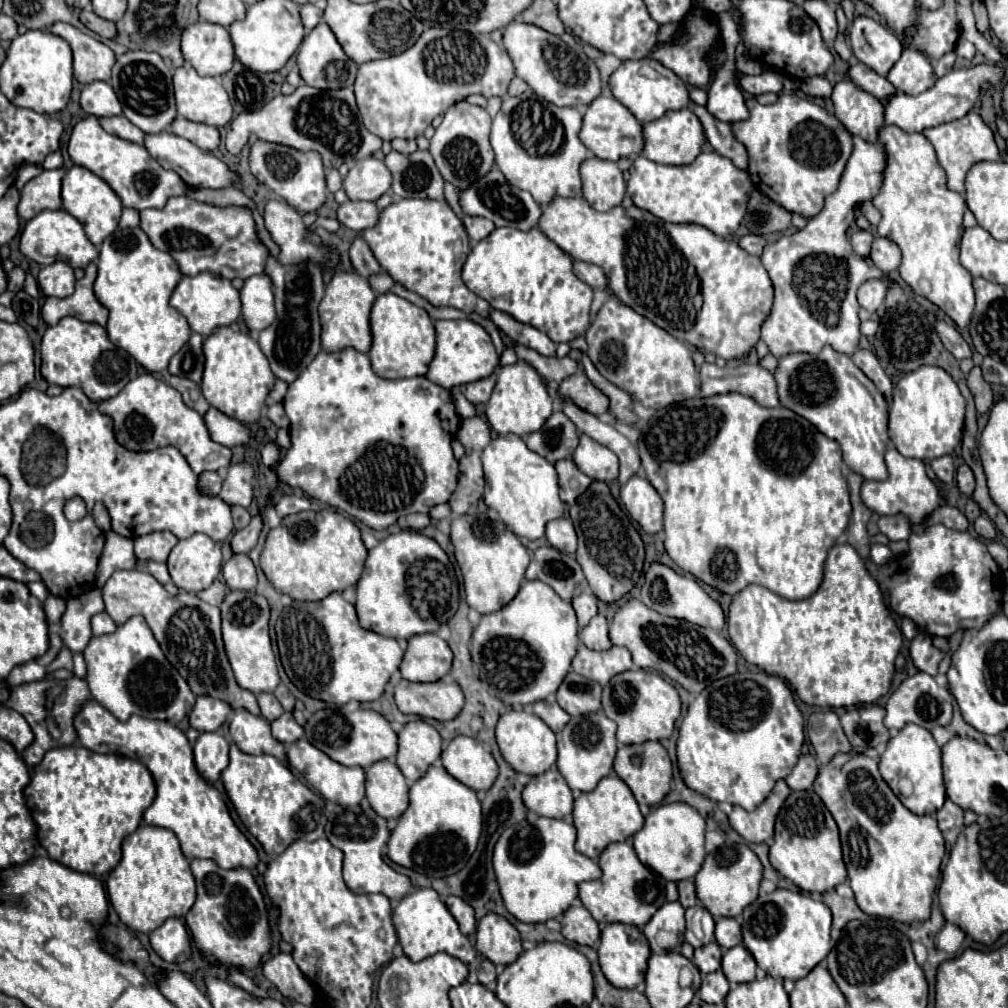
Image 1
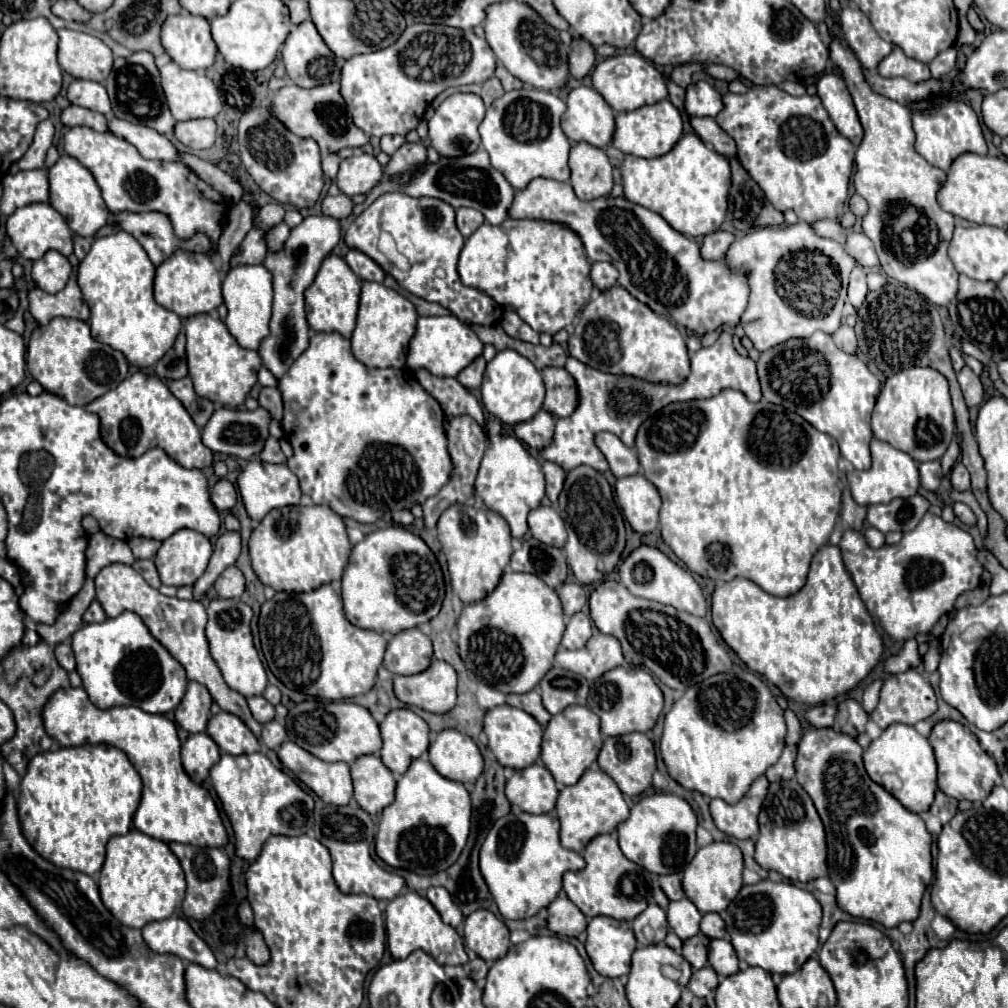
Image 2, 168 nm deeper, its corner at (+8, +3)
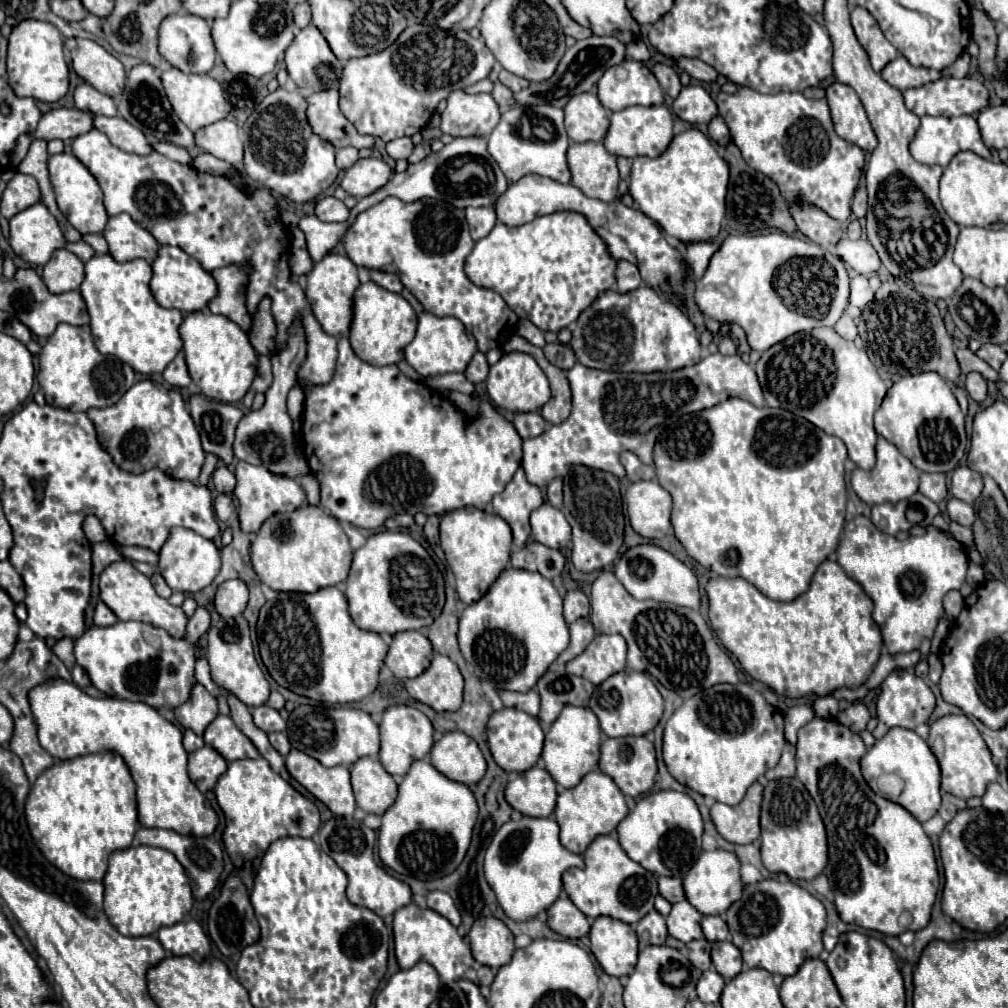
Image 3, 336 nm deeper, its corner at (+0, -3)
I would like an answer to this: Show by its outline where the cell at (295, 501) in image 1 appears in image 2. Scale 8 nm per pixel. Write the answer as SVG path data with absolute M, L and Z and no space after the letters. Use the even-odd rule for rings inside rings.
M259 458L251 460L243 466L243 470L237 476L237 490L241 494L247 516L251 520L261 520L269 510L293 506L293 504L299 504L299 500L301 500L297 476L283 464L270 464L259 460Z

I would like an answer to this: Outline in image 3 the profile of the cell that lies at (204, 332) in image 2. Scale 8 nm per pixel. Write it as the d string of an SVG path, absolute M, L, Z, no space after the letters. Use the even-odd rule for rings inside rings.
M207 308L187 314L183 318L179 334L183 338L183 352L189 374L199 386L199 390L219 402L233 404L243 400L243 396L251 388L259 362L257 352L251 346L247 334L231 320L225 320L225 316L217 316Z

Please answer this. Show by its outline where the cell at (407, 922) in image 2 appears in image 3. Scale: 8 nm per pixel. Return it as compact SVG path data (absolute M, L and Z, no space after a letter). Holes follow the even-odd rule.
M413 902L399 908L393 920L393 936L395 936L395 954L401 968L411 968L419 960L425 960L439 972L443 982L451 982L463 978L465 970L469 970L473 964L471 948L457 934L457 928L451 926L449 920L445 920L431 908L419 908Z

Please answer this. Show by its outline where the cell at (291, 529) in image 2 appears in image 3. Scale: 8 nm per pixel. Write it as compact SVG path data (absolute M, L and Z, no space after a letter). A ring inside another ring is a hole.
M301 506L293 512L271 516L269 520L265 520L261 530L257 532L257 538L251 544L251 562L259 580L279 592L317 592L325 586L337 586L339 582L347 580L351 560L353 550L339 520L323 512L319 506Z

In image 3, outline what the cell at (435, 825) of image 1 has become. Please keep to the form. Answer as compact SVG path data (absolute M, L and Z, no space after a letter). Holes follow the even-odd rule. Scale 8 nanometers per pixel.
M415 760L399 784L397 800L381 816L381 822L381 862L405 876L435 880L451 874L463 862L477 822L477 802L465 784L445 778L427 760Z

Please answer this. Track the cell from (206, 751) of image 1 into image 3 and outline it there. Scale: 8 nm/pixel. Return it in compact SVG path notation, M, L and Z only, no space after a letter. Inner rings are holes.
M207 744L189 754L189 778L203 794L215 788L219 776L225 770L227 770L227 760Z

